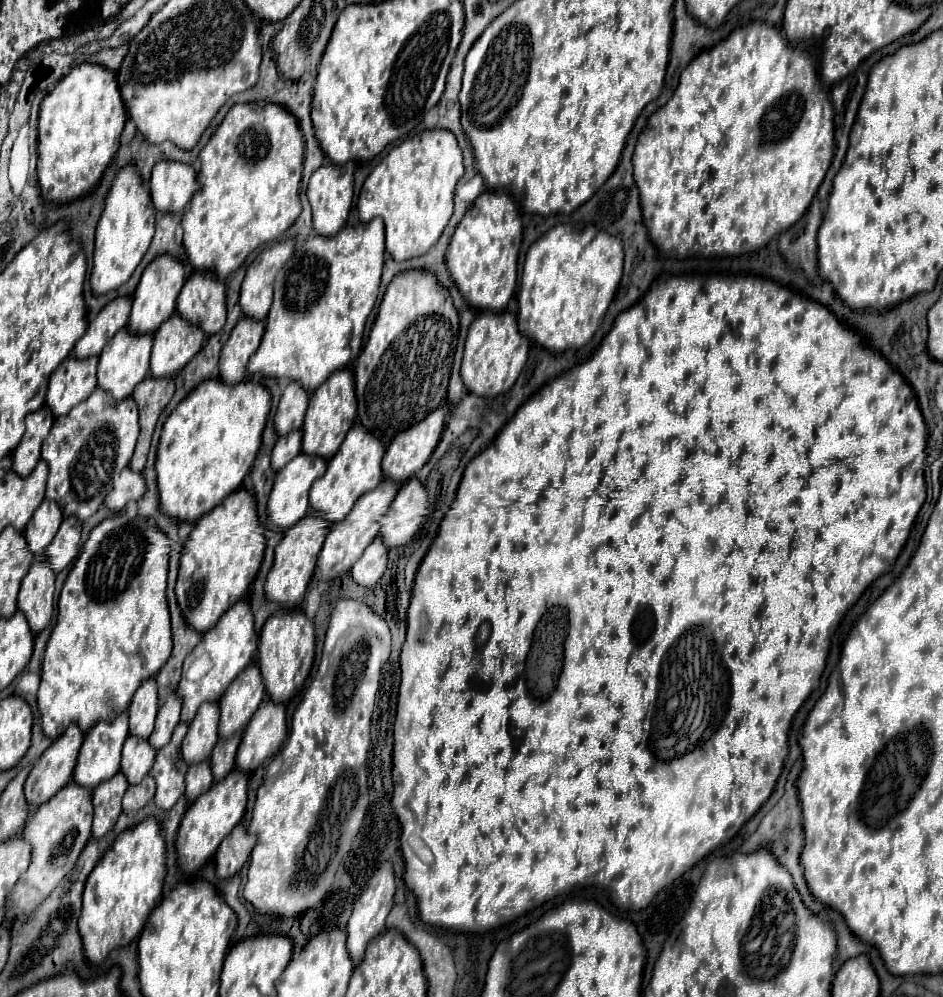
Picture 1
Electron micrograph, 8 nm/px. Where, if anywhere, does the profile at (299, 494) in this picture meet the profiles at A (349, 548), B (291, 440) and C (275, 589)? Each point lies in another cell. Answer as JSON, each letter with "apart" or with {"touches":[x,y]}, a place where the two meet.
{"A":"apart","B":{"touches":[289,461]},"C":{"touches":[297,521]}}

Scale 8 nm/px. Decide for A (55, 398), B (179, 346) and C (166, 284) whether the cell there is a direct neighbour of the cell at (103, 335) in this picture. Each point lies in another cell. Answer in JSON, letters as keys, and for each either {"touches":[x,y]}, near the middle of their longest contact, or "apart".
{"A":{"touches":[83,358]},"B":"apart","C":{"touches":[130,311]}}

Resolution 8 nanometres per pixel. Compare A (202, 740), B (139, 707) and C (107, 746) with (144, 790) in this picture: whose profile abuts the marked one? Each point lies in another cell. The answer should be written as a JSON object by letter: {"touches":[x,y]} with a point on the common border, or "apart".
{"A":"apart","B":"apart","C":"apart"}

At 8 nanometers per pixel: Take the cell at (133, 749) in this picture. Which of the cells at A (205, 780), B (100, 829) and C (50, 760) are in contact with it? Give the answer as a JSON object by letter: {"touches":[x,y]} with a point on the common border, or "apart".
{"A":"apart","B":{"touches":[125,776]},"C":"apart"}

